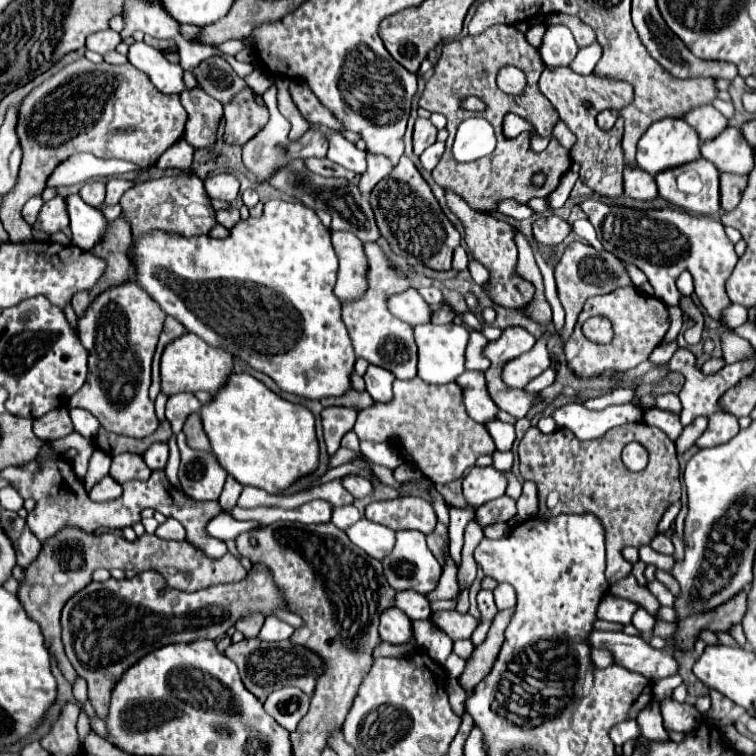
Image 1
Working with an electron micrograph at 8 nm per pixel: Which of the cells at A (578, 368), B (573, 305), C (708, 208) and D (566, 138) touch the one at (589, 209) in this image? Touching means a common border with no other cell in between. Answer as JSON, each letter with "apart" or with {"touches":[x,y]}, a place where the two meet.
{"A":{"touches":[661,300]},"B":{"touches":[615,255]},"C":{"touches":[690,212]},"D":"apart"}

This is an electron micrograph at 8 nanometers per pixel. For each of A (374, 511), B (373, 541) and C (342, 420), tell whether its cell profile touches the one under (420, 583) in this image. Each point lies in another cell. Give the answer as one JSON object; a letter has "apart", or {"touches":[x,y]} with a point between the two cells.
{"A":{"touches":[412,530]},"B":{"touches":[392,547]},"C":"apart"}

